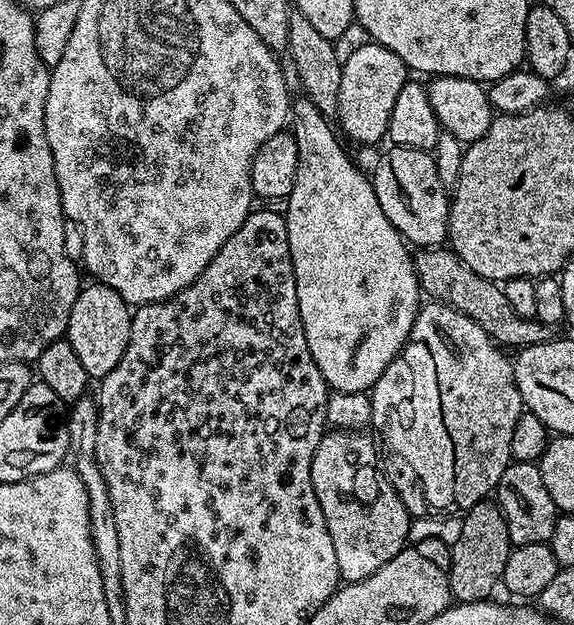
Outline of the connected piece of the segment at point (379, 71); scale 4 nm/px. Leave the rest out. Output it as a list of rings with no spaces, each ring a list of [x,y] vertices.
[[[368,42],[343,62],[341,87],[338,93],[337,122],[342,130],[359,144],[373,144],[386,137],[389,116],[397,95],[409,80],[407,66],[395,52],[383,45]]]

